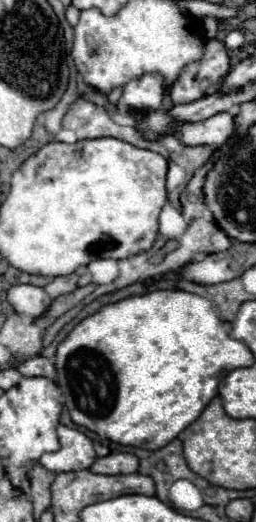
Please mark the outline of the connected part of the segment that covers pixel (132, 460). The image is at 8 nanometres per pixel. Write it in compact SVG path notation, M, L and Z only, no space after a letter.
M110 453L100 457L90 467L92 473L104 475L118 475L118 473L136 473L138 471L138 457L132 453Z

